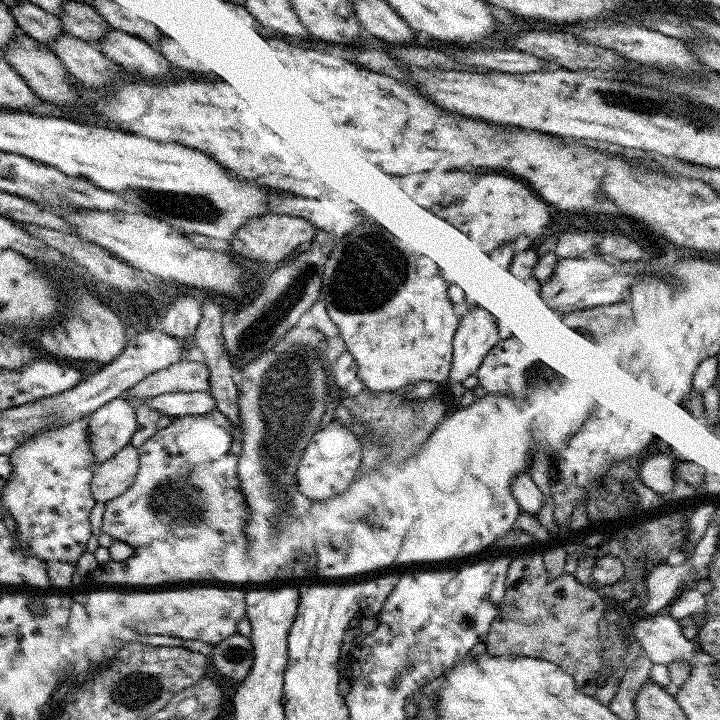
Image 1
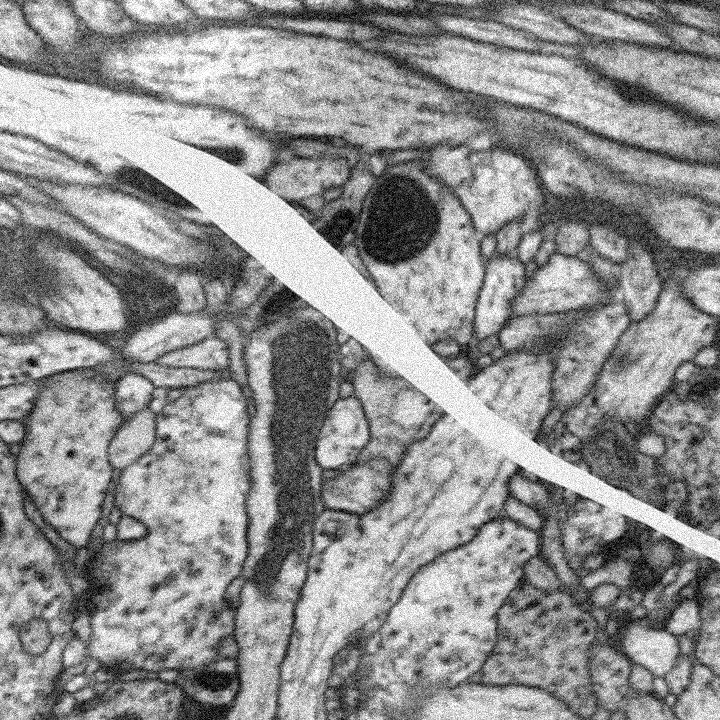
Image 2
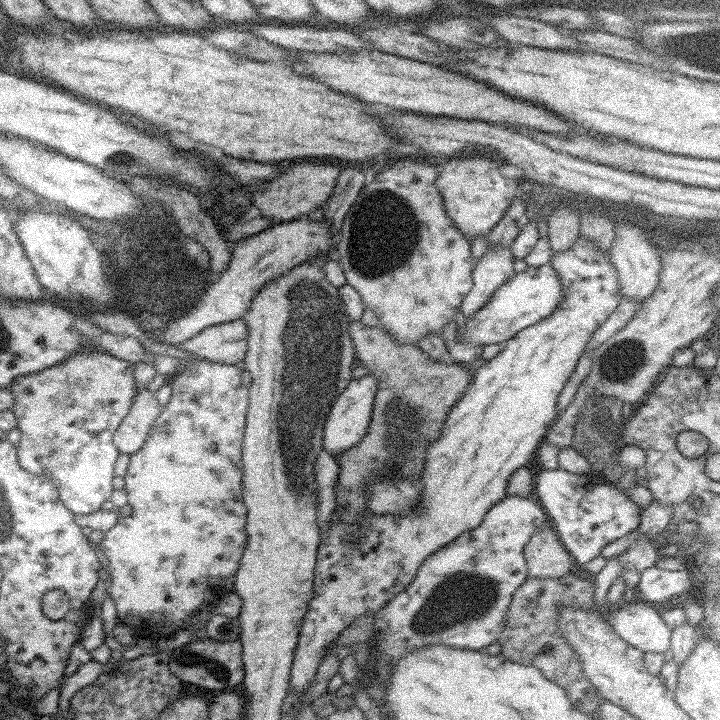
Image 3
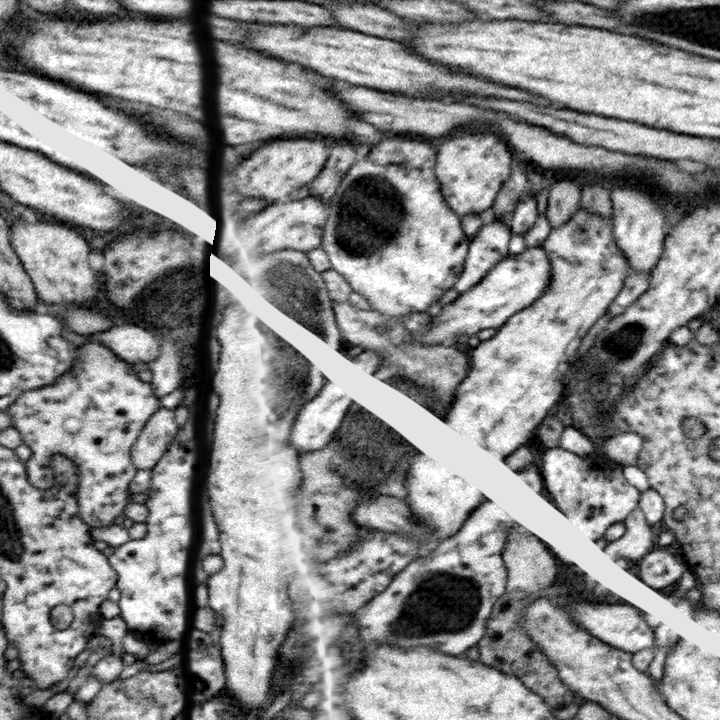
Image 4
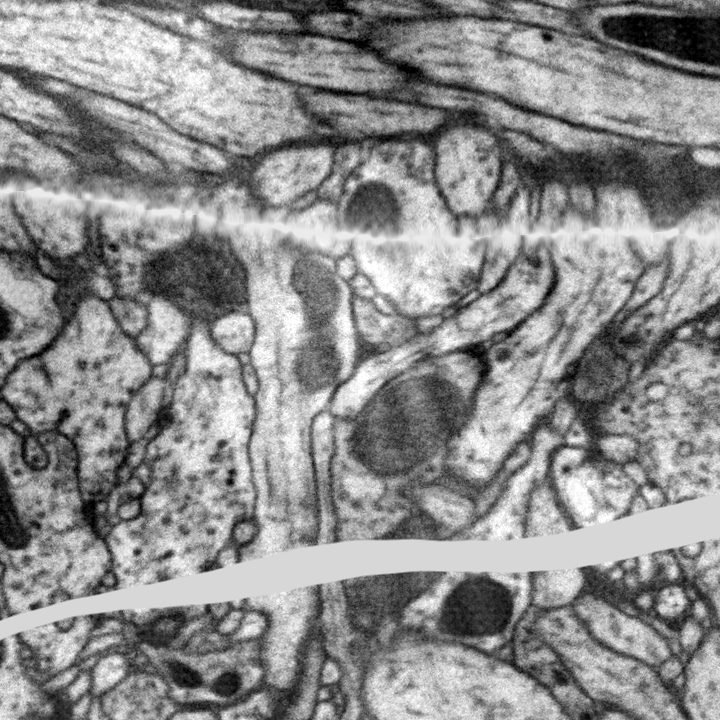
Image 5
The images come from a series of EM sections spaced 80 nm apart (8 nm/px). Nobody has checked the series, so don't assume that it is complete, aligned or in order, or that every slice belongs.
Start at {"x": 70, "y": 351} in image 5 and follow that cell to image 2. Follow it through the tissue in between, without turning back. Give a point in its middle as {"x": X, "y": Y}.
{"x": 64, "y": 458}

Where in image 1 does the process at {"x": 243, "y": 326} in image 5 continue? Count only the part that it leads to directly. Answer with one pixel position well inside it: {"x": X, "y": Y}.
{"x": 185, "y": 377}

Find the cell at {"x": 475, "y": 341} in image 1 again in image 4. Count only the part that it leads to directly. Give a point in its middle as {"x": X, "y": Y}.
{"x": 490, "y": 247}

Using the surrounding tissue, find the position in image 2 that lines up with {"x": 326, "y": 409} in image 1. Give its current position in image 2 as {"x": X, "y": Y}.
{"x": 337, "y": 389}

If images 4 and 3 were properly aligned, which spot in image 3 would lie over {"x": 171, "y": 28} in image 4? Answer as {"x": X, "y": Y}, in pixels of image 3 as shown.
{"x": 130, "y": 32}

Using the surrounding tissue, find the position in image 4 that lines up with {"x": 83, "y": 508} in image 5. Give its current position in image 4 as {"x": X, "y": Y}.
{"x": 87, "y": 526}

